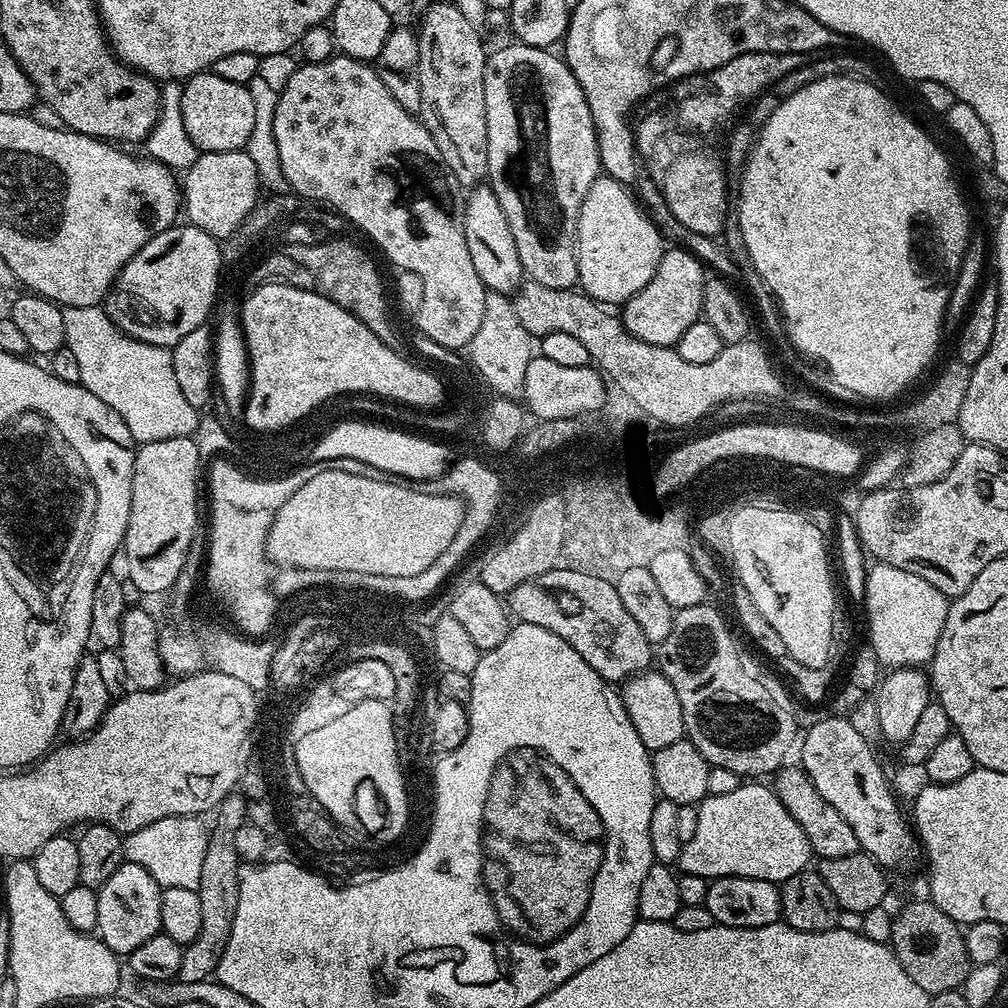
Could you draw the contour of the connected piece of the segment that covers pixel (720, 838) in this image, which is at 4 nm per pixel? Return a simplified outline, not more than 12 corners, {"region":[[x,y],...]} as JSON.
{"region":[[764,782],[695,805],[678,868],[777,886],[809,867]]}

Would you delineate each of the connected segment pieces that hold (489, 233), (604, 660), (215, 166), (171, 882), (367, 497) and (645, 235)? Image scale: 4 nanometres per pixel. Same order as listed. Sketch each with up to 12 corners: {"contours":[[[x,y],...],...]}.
{"contours":[[[491,186],[464,200],[466,250],[489,293],[515,293],[524,267]],[[576,566],[514,586],[519,623],[574,646],[603,680],[653,663],[615,583]],[[244,150],[200,152],[183,176],[187,223],[220,242],[261,199]],[[201,817],[129,833],[125,861],[163,889],[198,890],[210,835]],[[326,470],[282,502],[285,569],[409,577],[454,541],[458,496]],[[601,174],[576,227],[579,287],[605,306],[658,270],[665,241]]]}

